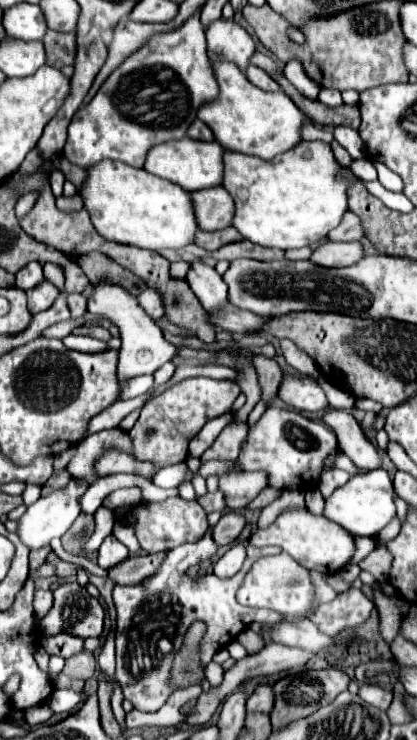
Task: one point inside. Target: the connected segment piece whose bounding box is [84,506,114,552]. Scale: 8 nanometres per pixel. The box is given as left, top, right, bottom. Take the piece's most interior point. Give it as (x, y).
(103, 519)

